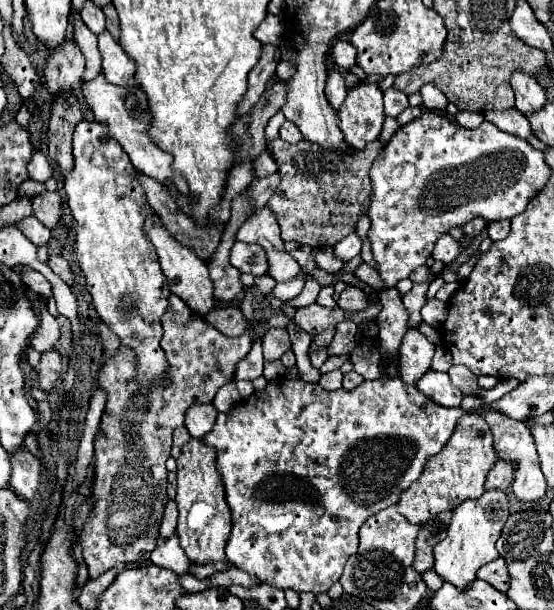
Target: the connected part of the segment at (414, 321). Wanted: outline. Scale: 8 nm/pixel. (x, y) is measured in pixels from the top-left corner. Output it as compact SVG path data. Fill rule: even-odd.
M425 282L425 284L413 284L413 288L411 288L407 294L403 294L403 304L405 304L405 308L407 308L409 314L411 314L409 328L417 328L417 326L421 324L421 314L419 314L419 310L421 310L423 304L427 302L427 298L425 298L427 288L429 288L427 282Z

